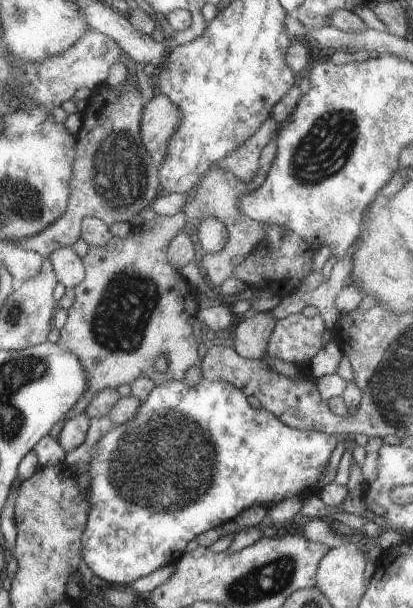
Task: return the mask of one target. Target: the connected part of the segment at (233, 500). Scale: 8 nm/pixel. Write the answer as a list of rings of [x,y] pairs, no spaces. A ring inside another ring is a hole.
[[[204,378],[197,385],[190,387],[183,380],[165,381],[150,392],[148,399],[141,404],[138,413],[130,421],[115,426],[110,433],[107,433],[99,441],[96,451],[93,453],[89,471],[86,473],[86,477],[83,476],[87,494],[91,501],[90,516],[87,519],[87,529],[83,536],[84,561],[96,575],[95,579],[105,581],[105,584],[110,587],[130,587],[132,582],[140,579],[140,577],[150,575],[165,565],[175,565],[180,556],[183,555],[186,545],[197,535],[233,520],[242,510],[254,504],[271,508],[283,499],[296,494],[304,498],[310,494],[320,493],[318,480],[338,442],[337,436],[322,432],[297,430],[287,426],[275,414],[268,413],[264,408],[261,408],[260,411],[252,409],[248,405],[246,395],[231,383],[210,381]]]

